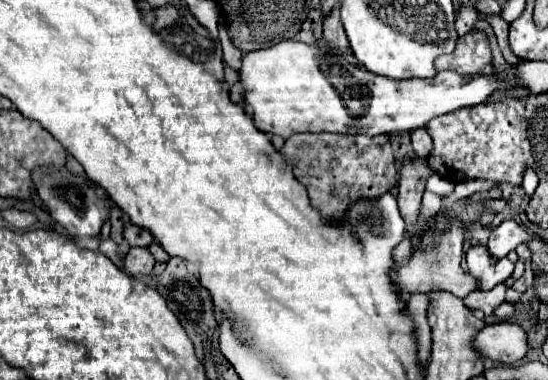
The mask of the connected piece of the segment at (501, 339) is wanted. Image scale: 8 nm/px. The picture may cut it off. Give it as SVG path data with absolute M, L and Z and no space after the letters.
M515 322L489 324L473 338L473 348L499 364L515 364L527 352L527 334Z

